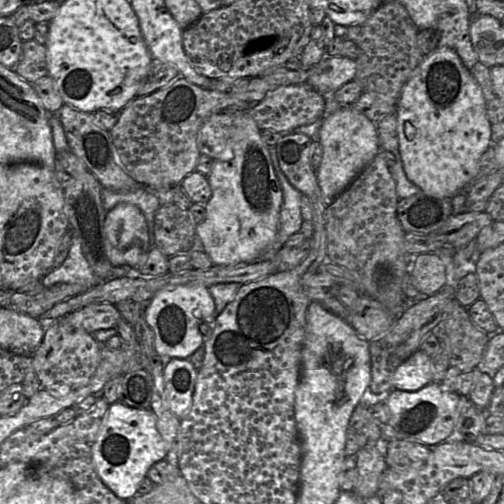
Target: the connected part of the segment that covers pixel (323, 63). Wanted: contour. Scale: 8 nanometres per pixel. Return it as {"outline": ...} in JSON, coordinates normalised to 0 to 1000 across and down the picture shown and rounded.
{"outline":[[[647,109],[619,133],[617,147],[607,163],[633,185],[651,192],[677,171],[702,159],[706,143],[706,119]]]}

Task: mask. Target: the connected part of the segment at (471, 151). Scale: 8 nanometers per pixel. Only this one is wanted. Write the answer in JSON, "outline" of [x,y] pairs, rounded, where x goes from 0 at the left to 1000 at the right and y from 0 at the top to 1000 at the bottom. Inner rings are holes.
{"outline":[[[883,91],[865,93],[853,105],[841,109],[837,121],[815,147],[810,161],[796,179],[786,208],[786,232],[790,296],[796,308],[800,335],[808,353],[835,379],[857,389],[897,393],[907,383],[921,379],[944,355],[952,313],[956,306],[976,288],[976,248],[966,234],[966,202],[958,192],[952,171],[935,149],[933,139],[919,129],[909,107],[899,97]]]}

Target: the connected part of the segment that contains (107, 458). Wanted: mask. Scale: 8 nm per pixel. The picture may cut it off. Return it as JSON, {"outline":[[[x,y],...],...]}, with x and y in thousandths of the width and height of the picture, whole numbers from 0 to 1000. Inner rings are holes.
{"outline":[[[238,796],[218,802],[185,885],[187,929],[204,958],[238,990],[258,994],[298,927],[327,911],[335,881],[312,851],[312,827],[298,812],[274,812]]]}

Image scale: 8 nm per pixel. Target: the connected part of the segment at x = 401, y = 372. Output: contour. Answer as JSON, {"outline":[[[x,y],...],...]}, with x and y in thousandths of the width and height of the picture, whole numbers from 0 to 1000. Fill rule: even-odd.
{"outline":[[[829,694],[786,732],[778,750],[778,768],[825,778],[855,758],[859,758],[855,708]]]}

